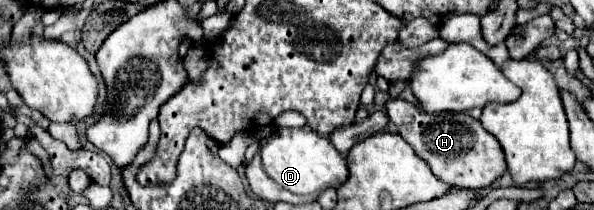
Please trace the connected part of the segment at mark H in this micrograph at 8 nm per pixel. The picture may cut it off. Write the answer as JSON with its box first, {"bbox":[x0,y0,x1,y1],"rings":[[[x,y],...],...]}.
{"bbox":[384,98,506,190],"rings":[[[390,98],[384,106],[392,124],[398,126],[400,136],[410,146],[414,146],[416,154],[420,154],[422,160],[430,164],[432,172],[440,180],[452,186],[478,190],[478,188],[490,186],[494,180],[498,180],[506,172],[502,146],[470,114],[458,114],[458,112],[430,114],[402,98]]]}

